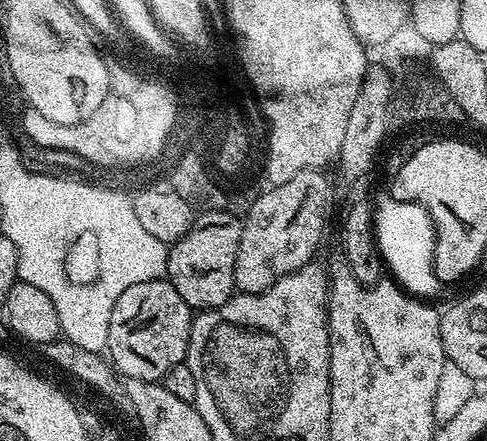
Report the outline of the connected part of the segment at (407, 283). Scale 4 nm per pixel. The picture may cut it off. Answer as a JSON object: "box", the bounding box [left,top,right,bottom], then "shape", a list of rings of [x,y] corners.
{"box":[374,195,441,299],"shape":[[[386,195],[375,205],[374,234],[384,264],[388,270],[390,267],[395,275],[394,280],[408,294],[429,299],[429,296],[441,289],[433,265],[436,235],[429,215],[421,206],[417,203],[401,202],[392,195]]]}

